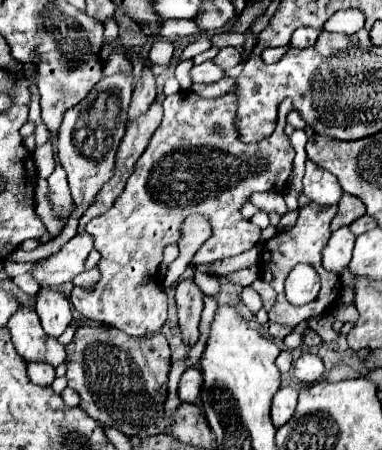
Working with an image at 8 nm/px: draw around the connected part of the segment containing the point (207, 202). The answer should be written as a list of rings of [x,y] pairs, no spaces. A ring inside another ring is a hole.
[[[178,92],[172,96],[166,96],[164,106],[164,118],[158,130],[152,134],[144,154],[138,158],[136,168],[132,176],[126,182],[124,192],[116,198],[114,206],[104,212],[102,216],[88,222],[86,232],[94,236],[94,248],[102,254],[102,260],[98,262],[98,270],[102,272],[102,278],[94,292],[86,292],[82,288],[74,288],[70,302],[72,306],[88,320],[102,322],[114,328],[120,328],[128,336],[142,338],[156,334],[162,324],[166,322],[166,294],[158,288],[158,268],[162,264],[162,250],[166,244],[174,244],[180,240],[180,224],[182,218],[190,214],[206,214],[210,216],[212,224],[212,236],[196,252],[192,262],[194,265],[213,263],[222,258],[236,256],[240,252],[250,250],[256,240],[260,238],[260,228],[252,224],[250,220],[242,218],[240,208],[248,202],[250,194],[254,192],[284,192],[288,186],[288,178],[292,176],[292,160],[294,160],[294,148],[290,146],[288,136],[284,134],[286,116],[292,112],[292,102],[282,102],[278,110],[278,126],[272,136],[258,144],[244,144],[236,130],[234,130],[234,110],[236,110],[236,98],[232,94],[206,100],[200,98],[194,92]]]

